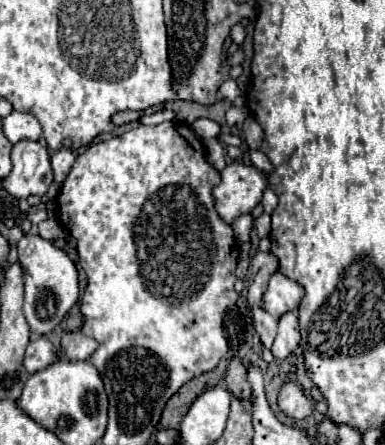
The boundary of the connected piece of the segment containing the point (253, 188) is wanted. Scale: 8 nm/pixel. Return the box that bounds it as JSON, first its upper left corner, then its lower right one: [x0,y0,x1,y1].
[212,161,268,223]

